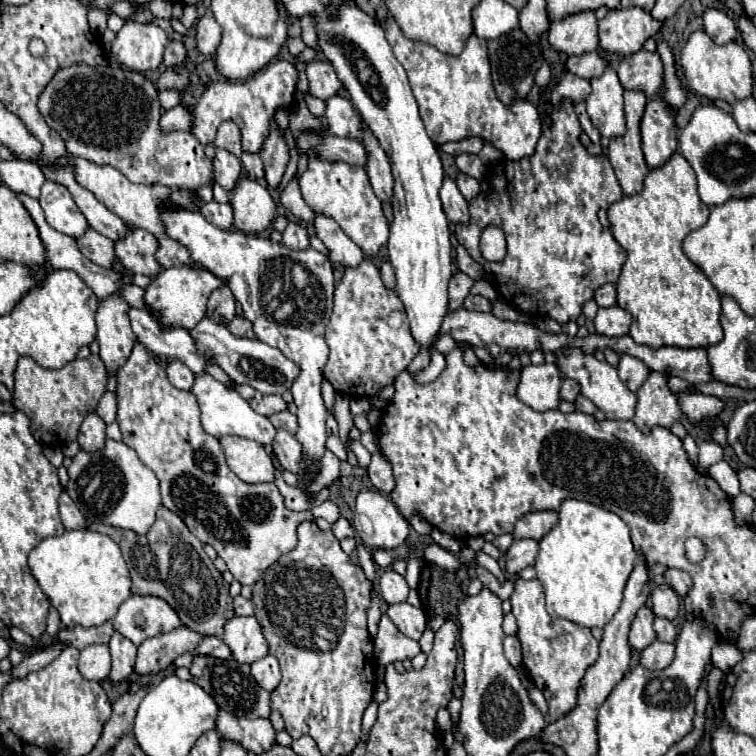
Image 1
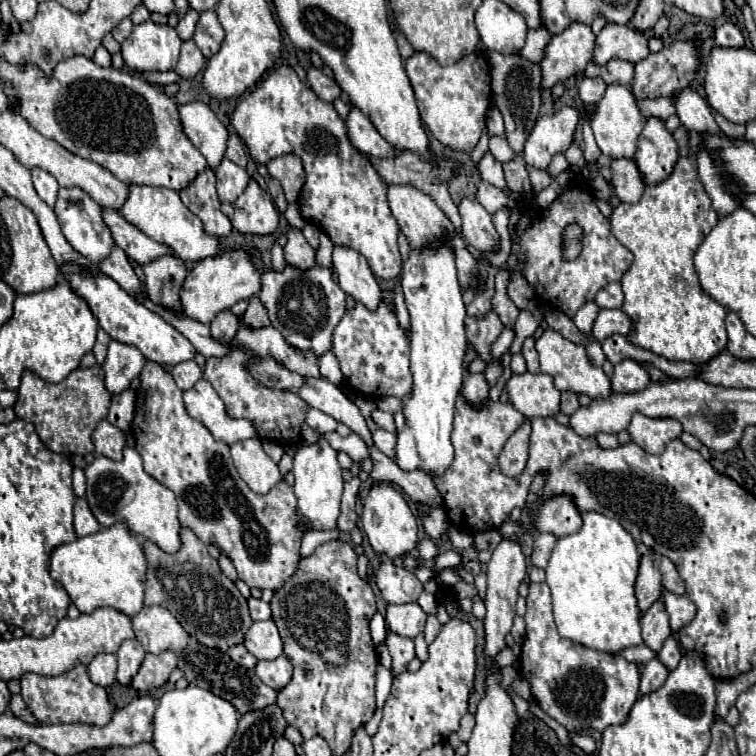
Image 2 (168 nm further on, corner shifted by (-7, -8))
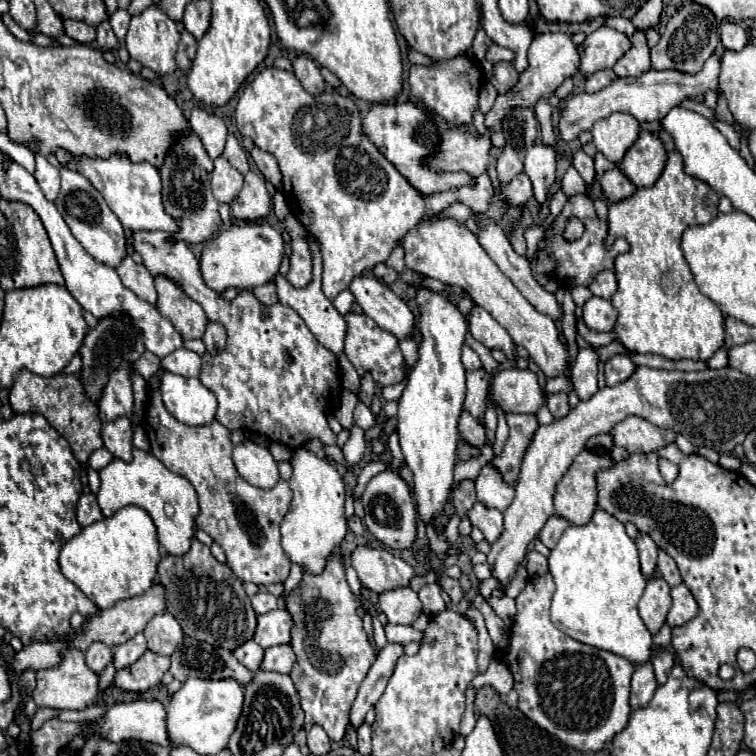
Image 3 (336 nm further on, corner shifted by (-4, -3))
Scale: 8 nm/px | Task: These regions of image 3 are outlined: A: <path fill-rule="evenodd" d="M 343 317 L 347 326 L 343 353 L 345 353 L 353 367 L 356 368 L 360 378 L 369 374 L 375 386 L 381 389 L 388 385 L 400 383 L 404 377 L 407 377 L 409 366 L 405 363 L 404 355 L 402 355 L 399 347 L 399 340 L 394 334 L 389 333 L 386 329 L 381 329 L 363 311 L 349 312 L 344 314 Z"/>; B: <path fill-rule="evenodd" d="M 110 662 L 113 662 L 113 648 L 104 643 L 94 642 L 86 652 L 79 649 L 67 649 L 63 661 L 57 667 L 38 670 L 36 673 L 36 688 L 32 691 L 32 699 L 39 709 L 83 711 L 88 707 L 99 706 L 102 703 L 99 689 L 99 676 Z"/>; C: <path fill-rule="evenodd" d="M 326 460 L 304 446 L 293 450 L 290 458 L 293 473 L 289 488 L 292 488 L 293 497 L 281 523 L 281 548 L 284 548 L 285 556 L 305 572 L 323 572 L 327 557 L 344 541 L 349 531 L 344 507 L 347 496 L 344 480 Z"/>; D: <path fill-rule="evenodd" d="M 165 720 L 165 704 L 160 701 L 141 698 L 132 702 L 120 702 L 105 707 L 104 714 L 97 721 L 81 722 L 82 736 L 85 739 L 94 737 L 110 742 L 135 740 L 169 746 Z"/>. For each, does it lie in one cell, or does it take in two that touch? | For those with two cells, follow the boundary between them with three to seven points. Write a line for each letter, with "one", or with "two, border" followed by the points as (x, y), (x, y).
A: one
B: two, border (84, 652), (85, 664), (98, 676)
C: one
D: one

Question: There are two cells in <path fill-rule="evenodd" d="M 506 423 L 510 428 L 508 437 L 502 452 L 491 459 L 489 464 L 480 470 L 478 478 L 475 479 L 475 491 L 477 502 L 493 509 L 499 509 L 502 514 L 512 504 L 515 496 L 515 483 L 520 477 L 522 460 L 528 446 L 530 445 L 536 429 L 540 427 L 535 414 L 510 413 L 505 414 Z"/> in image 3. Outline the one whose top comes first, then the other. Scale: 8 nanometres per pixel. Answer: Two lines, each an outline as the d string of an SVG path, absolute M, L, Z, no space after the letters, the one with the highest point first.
M506 412L505 419L510 428L510 436L502 452L492 458L489 465L499 471L504 483L514 487L520 477L520 469L526 450L536 429L541 425L539 425L535 414Z
M489 464L480 470L475 479L477 502L493 509L499 509L502 514L512 504L515 488L504 483L499 471Z

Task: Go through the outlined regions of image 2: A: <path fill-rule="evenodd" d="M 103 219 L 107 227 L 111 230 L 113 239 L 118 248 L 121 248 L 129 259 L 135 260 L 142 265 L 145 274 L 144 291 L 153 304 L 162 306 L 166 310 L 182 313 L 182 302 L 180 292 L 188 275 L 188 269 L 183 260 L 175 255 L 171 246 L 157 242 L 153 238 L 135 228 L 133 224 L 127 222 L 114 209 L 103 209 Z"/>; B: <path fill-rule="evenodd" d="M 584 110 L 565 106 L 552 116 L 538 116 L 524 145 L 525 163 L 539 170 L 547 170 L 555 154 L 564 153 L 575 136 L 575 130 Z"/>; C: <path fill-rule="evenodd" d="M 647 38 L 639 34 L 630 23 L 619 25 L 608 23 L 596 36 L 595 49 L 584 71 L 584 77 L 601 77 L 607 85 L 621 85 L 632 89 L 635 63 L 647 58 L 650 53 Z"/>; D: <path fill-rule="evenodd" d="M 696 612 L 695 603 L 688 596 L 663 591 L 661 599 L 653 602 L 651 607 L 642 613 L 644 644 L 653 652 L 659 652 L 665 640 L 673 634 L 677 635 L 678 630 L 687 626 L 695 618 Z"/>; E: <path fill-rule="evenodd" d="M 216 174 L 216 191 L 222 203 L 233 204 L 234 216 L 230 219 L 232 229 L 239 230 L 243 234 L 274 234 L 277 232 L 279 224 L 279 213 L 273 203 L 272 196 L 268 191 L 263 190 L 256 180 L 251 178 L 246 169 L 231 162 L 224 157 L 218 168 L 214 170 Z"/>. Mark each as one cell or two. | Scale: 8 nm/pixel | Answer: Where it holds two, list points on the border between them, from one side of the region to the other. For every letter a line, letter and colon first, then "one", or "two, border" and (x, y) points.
A: two, border (174, 255), (165, 254), (142, 265)
B: one
C: two, border (591, 61), (601, 66), (613, 58), (621, 58), (630, 61), (634, 65)
D: two, border (661, 598), (668, 614), (669, 627), (673, 633)
E: two, border (251, 178), (247, 182), (246, 188), (232, 203)

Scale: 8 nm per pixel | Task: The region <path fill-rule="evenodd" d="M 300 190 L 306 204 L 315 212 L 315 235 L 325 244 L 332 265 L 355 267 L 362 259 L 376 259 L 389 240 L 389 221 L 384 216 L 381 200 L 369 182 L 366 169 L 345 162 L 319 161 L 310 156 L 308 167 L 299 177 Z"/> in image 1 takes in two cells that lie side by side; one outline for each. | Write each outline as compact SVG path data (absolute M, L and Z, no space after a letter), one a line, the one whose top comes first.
M310 156L308 167L299 181L306 204L314 212L333 218L366 258L376 259L380 249L388 243L390 222L384 216L381 200L374 194L366 169L345 162L319 161L317 157Z
M315 212L313 218L313 228L315 235L325 244L329 252L329 260L332 265L344 266L346 269L355 267L365 259L365 254L357 244L354 244L347 234L341 230L333 218Z

